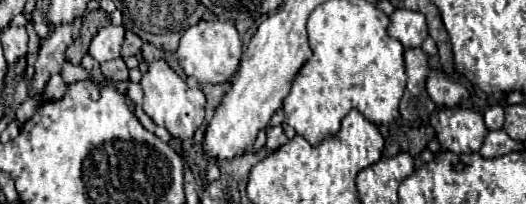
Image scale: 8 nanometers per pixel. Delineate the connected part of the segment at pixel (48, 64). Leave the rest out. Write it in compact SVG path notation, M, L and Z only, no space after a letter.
M76 19L74 23L70 25L62 25L56 29L56 33L52 31L40 45L40 53L38 53L38 59L36 59L36 73L28 85L28 93L30 95L36 95L36 93L42 93L44 91L44 85L46 81L50 79L50 75L54 73L60 73L62 71L62 65L64 65L64 51L66 47L78 37L78 31L80 31L80 23L82 19Z

